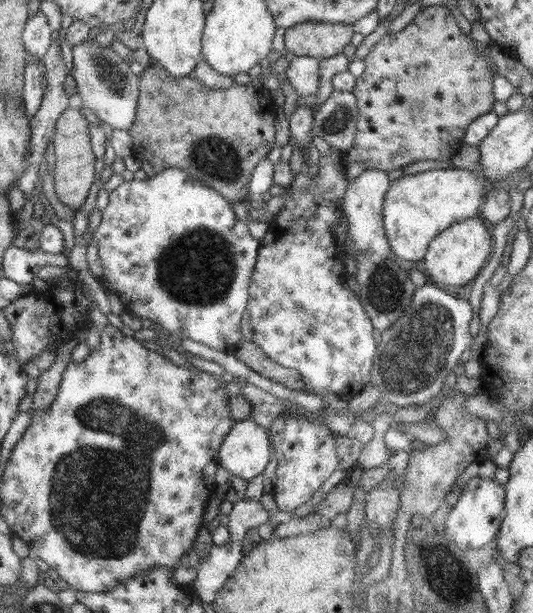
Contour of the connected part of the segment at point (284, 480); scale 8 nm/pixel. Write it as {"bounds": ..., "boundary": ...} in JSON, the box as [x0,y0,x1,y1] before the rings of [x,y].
{"bounds":[268,413,341,516],"boundary":[[[287,413],[279,414],[275,418],[273,425],[268,428],[268,437],[272,450],[275,452],[275,461],[278,462],[275,470],[277,481],[275,481],[272,493],[279,511],[283,516],[286,516],[289,512],[307,503],[321,489],[330,474],[337,471],[339,465],[341,465],[337,456],[337,444],[333,440],[333,433],[327,426],[322,426],[317,422],[310,423],[305,418],[290,416]]]}

